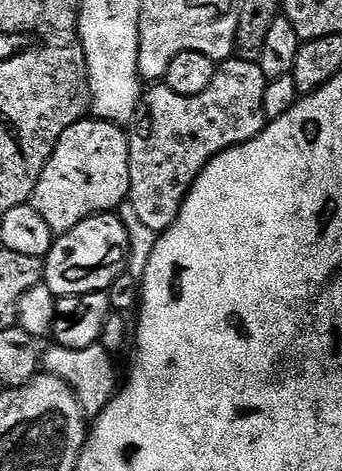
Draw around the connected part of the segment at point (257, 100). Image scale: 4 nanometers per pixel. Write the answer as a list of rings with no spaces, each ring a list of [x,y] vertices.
[[[237,56],[226,59],[218,66],[212,84],[196,96],[180,96],[164,84],[154,84],[143,93],[130,135],[130,196],[129,204],[136,208],[140,220],[154,231],[167,230],[180,216],[180,208],[190,194],[190,187],[202,174],[202,169],[220,152],[250,142],[266,129],[264,92],[267,79],[257,62]]]

